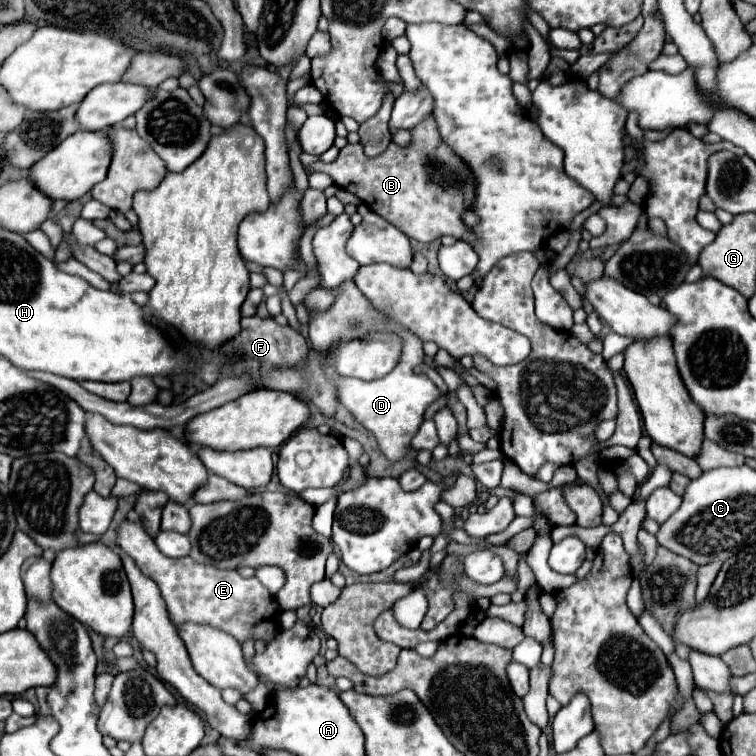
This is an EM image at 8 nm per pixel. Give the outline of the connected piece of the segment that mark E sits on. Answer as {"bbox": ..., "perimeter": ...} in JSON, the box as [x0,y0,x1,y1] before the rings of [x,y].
{"bbox":[116,520,282,642],"perimeter":[[[122,520],[116,528],[116,544],[136,562],[142,574],[158,584],[170,618],[176,626],[182,622],[216,626],[232,634],[238,642],[244,642],[246,638],[264,638],[266,642],[270,642],[276,636],[282,610],[276,598],[260,584],[258,578],[242,578],[238,570],[220,570],[214,566],[198,564],[190,556],[164,556],[158,550],[156,542],[144,532],[140,522]]]}

